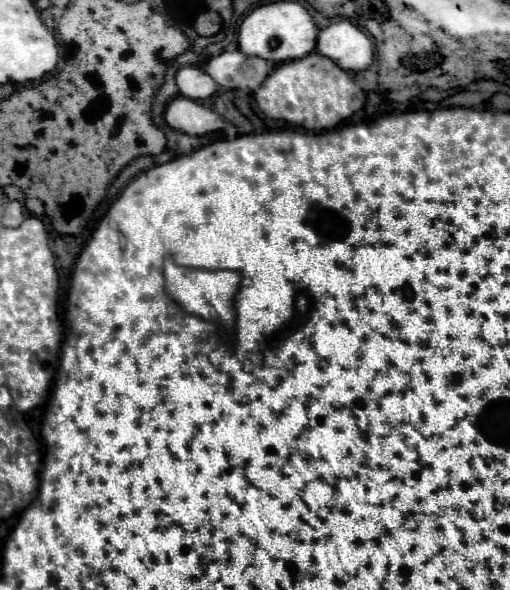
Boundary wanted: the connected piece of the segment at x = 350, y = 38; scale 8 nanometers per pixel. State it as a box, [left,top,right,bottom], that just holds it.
[317,19,373,71]

